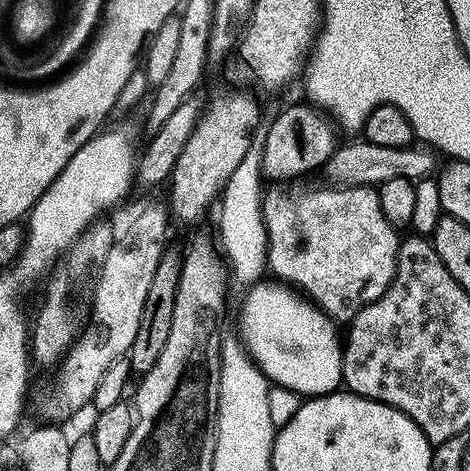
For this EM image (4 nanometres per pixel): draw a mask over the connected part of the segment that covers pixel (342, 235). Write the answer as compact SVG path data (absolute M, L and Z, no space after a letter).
M363 185L305 190L295 201L295 241L288 245L283 245L283 193L279 190L282 188L271 188L263 198L263 219L267 223L266 268L283 280L280 282L306 295L332 319L350 318L353 311L377 300L391 286L401 237L389 219L385 219L385 211L381 211L379 195L374 188Z

